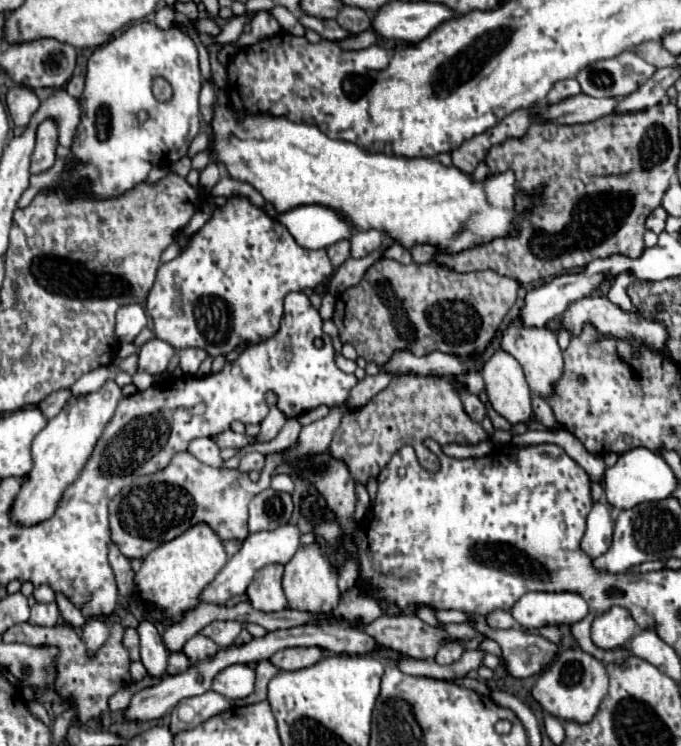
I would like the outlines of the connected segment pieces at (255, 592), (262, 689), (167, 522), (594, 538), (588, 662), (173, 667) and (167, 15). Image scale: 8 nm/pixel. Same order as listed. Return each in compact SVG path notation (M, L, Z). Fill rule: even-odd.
M271 564L261 568L253 582L247 588L247 600L255 610L261 612L279 612L287 606L287 598L283 598L281 590L281 574L283 566Z
M259 662L255 668L255 692L250 698L243 699L243 706L263 702L267 698L267 684L277 676L279 670L275 670L275 666L271 666L271 662Z
M189 452L173 456L167 468L137 478L129 490L121 490L109 502L111 538L129 560L145 558L157 546L181 536L197 524L207 524L223 540L243 542L247 532L247 504L263 490L261 482L253 482L245 472L229 468L213 468L199 462Z
M595 502L593 510L587 516L587 530L581 540L581 550L589 558L605 554L611 544L611 534L613 534L613 522L609 518L609 510L605 504Z
M569 648L555 656L555 660L541 672L533 690L533 698L547 710L551 716L559 720L571 720L579 724L587 724L597 714L597 708L607 694L607 672L603 662L583 652L581 648Z
M179 652L179 654L171 654L169 656L169 672L171 674L175 674L175 672L179 672L179 670L185 670L187 666L191 666L191 662L189 662L189 658L183 658L183 654Z
M165 6L165 8L161 8L161 10L157 10L155 12L155 24L159 26L159 28L171 28L173 26L173 10L169 8L169 6Z

